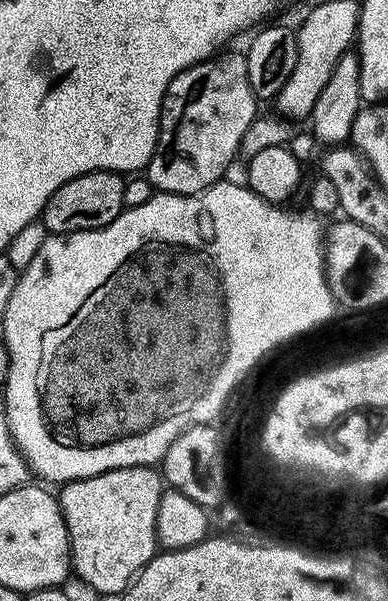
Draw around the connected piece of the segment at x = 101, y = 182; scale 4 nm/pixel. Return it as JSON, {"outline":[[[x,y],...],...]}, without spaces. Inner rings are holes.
{"outline":[[[121,172],[80,174],[68,182],[64,182],[64,186],[60,186],[60,190],[56,190],[56,194],[52,194],[52,198],[48,198],[40,221],[46,227],[47,233],[55,236],[108,226],[126,208],[124,202],[125,185],[126,180]]]}

